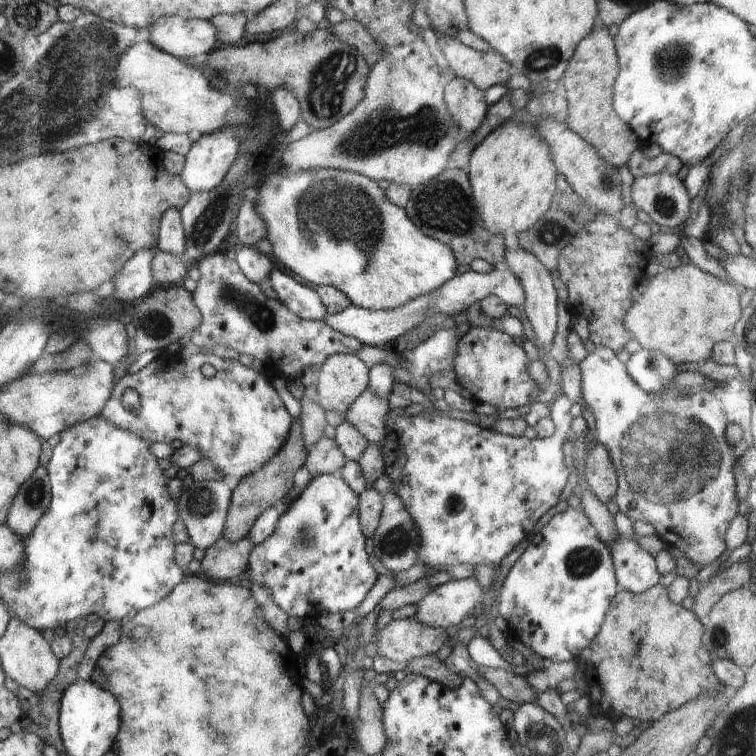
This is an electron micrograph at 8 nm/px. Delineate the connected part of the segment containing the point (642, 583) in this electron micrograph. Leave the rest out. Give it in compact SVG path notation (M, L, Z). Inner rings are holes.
M618 535L610 545L617 567L618 586L631 593L644 593L659 584L661 573L657 561L636 538Z

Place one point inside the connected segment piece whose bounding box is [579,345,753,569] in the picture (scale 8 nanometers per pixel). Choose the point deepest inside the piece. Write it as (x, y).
(675, 441)

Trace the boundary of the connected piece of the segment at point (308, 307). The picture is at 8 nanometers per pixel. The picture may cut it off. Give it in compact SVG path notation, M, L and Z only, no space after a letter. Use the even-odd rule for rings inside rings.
M272 269L269 278L279 301L285 302L285 305L289 306L289 309L300 318L320 321L328 314L322 306L320 295L312 288L294 280L286 272Z

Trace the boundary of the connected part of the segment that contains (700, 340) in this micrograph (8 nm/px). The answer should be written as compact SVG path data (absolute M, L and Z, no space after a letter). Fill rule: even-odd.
M683 264L672 270L662 269L662 274L654 276L634 304L634 310L626 314L624 323L642 349L663 352L680 365L710 360L712 346L718 340L732 341L732 328L740 320L738 294L730 282L700 270L694 264Z

